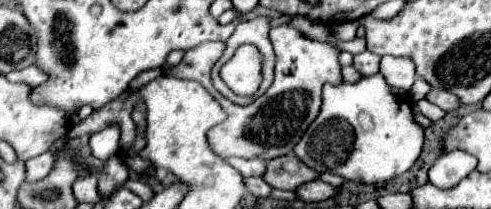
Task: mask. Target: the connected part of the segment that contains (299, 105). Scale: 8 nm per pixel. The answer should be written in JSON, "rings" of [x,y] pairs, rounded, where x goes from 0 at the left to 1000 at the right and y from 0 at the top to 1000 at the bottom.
{"rings":[[[568,115],[552,134],[552,211],[564,268],[560,297],[560,383],[552,421],[519,469],[503,507],[483,507],[466,488],[458,459],[450,459],[434,402],[430,402],[430,325],[450,268],[450,230],[442,230],[442,201],[409,211],[393,239],[381,239],[373,287],[360,316],[336,325],[336,364],[352,373],[381,373],[381,383],[401,383],[413,402],[413,421],[454,507],[462,536],[462,565],[446,593],[434,603],[422,632],[422,679],[430,718],[450,746],[450,756],[536,756],[552,766],[576,737],[597,727],[601,679],[617,651],[625,603],[646,565],[650,517],[654,517],[654,421],[662,392],[674,392],[678,411],[699,392],[695,364],[695,306],[690,306],[690,230],[674,220],[670,201],[654,191],[633,191],[605,153],[593,115]]]}

